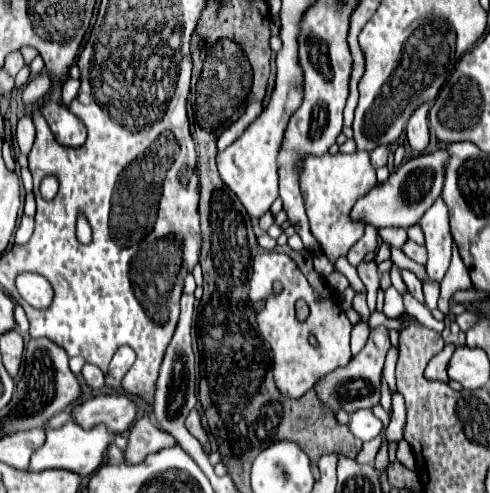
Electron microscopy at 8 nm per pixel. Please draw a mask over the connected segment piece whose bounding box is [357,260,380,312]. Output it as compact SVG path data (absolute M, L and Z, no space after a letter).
M374 260L370 262L361 262L357 266L357 272L364 283L366 292L367 305L371 312L376 310L377 291L379 288L380 275Z

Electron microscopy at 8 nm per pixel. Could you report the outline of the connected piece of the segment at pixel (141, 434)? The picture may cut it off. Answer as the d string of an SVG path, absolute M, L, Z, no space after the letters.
M142 416L130 428L128 446L124 450L124 458L126 458L128 464L138 464L148 454L158 452L162 448L168 448L172 444L176 444L174 436L170 436L168 432L160 430L158 426L154 426L148 416Z

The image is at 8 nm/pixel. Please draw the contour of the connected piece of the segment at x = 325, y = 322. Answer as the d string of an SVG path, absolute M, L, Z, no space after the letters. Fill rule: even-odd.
M262 252L252 262L252 275L248 282L250 286L249 299L251 302L260 302L260 308L256 312L258 318L258 330L264 336L264 340L270 344L274 352L274 366L272 376L276 382L276 388L284 392L284 396L300 398L304 396L320 376L332 372L338 366L348 364L352 358L350 354L350 320L346 318L344 310L332 300L332 298L320 298L308 284L306 276L298 270L298 266L292 262L286 254L276 252ZM302 298L308 308L310 316L306 322L298 322L294 316L294 304ZM314 334L318 338L318 346L310 346L308 336Z

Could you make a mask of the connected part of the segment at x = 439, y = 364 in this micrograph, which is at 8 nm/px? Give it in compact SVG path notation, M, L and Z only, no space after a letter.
M446 344L444 346L444 350L440 352L440 354L436 354L430 362L428 362L428 366L426 366L426 370L424 370L424 376L428 378L428 380L440 380L440 382L448 382L448 374L446 374L446 362L450 360L450 354L454 352L454 344Z

